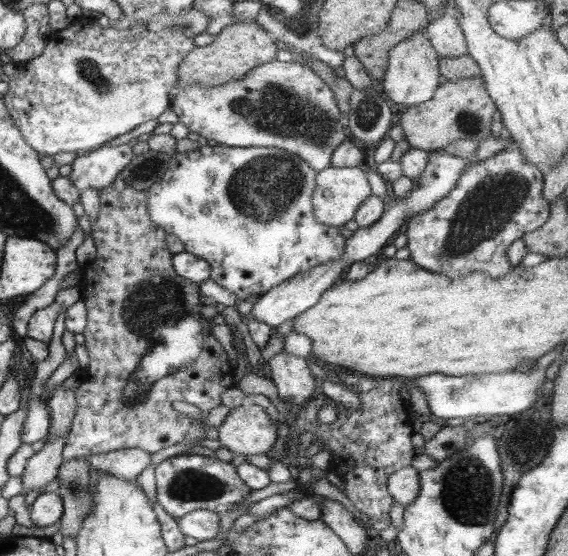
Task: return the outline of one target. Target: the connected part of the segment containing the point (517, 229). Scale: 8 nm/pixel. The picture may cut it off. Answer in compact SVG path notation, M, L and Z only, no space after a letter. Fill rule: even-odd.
M511 147L498 151L495 155L469 164L462 171L457 185L429 209L415 214L405 224L408 236L406 248L410 250L409 259L423 269L444 274L448 278L466 276L480 270L490 278L502 278L513 266L506 255L506 248L523 238L527 232L543 226L551 214L551 203L542 196L543 171L536 165L525 161L520 149Z

